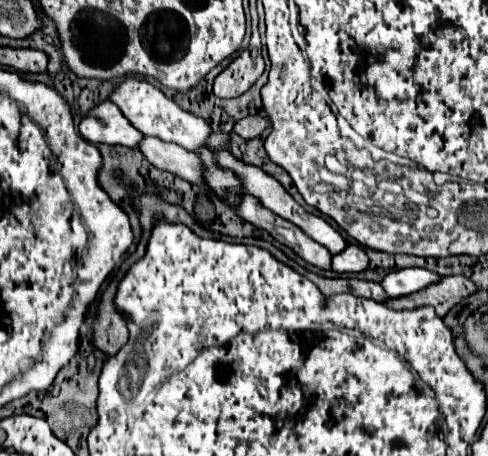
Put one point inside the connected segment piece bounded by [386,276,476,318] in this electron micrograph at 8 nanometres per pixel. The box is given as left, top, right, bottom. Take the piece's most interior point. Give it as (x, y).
(448, 292)

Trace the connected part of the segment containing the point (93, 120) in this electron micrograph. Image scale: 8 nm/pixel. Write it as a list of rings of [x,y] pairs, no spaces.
[[[112,102],[98,104],[96,112],[90,112],[80,122],[80,134],[94,144],[122,144],[128,148],[140,148],[140,142],[144,140],[144,134],[138,132]]]

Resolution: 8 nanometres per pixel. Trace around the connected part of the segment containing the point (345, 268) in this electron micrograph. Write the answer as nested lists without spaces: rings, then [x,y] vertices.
[[[346,244],[346,248],[332,256],[332,270],[336,272],[360,272],[368,268],[368,256],[362,246]]]

